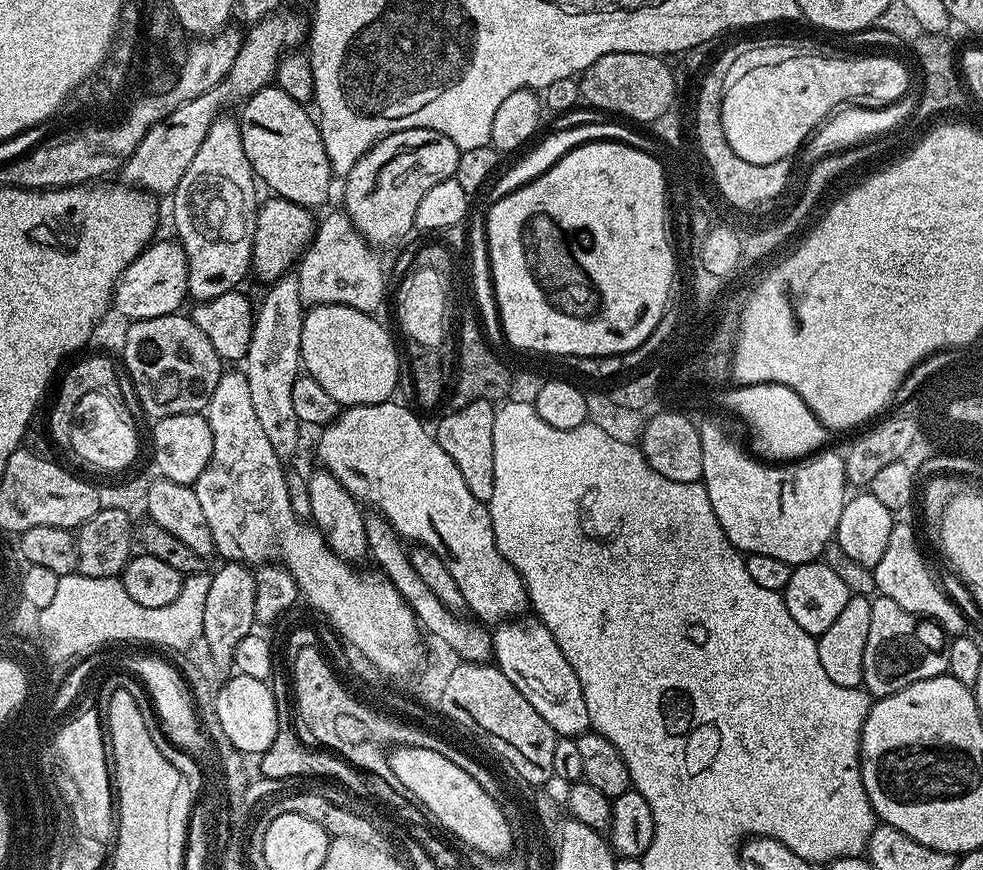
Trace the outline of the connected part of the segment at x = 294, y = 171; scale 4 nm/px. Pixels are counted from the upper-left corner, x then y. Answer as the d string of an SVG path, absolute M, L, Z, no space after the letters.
M275 86L258 90L249 100L243 101L240 110L238 121L242 146L249 158L250 166L255 172L255 179L263 187L265 184L272 191L269 193L275 194L279 199L305 206L322 203L328 196L328 183L334 180L334 173L326 158L326 146L322 146L320 125L314 119L313 113L311 111L308 113L309 109L305 105L290 98L290 94L286 94L286 90Z

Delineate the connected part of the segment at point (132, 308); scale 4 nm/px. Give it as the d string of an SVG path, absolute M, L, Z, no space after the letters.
M175 239L160 240L148 245L139 256L134 258L134 262L130 262L126 266L126 270L122 270L122 274L116 280L116 287L112 289L111 307L116 308L116 312L120 316L125 316L125 321L145 320L146 318L162 318L163 316L171 316L181 311L180 303L186 300L188 296L187 288L187 256L183 252L183 246Z

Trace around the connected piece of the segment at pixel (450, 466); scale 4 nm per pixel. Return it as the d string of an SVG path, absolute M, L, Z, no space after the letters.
M390 399L381 404L363 404L353 408L345 407L332 423L323 425L321 437L318 438L314 445L314 452L316 452L317 458L320 459L319 467L323 471L334 474L334 478L338 478L338 482L342 482L342 486L346 486L346 490L350 490L350 494L355 500L363 502L369 509L379 512L381 516L385 516L392 523L394 531L405 541L424 544L430 550L434 550L434 554L438 554L438 558L442 558L442 562L446 562L446 570L450 570L450 574L454 577L454 582L458 582L458 590L462 590L467 611L472 611L473 613L469 613L477 621L483 622L488 626L495 626L509 618L519 617L523 613L520 611L529 607L528 592L524 588L524 583L518 574L518 570L514 570L514 566L510 566L510 562L506 562L502 550L498 550L498 542L494 542L494 526L490 522L487 503L474 498L474 494L470 494L470 490L466 487L466 481L462 479L462 473L459 472L458 466L454 466L454 461L450 458L450 454L446 454L446 450L442 450L442 446L436 441L435 435L429 429L428 432L424 429L423 422L406 405L396 403L395 399Z

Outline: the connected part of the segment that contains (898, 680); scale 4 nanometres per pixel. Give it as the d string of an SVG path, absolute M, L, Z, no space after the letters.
M877 595L870 606L870 638L866 638L864 683L869 697L879 698L898 694L914 682L945 675L948 671L950 640L940 625L932 620L902 610L894 598Z

